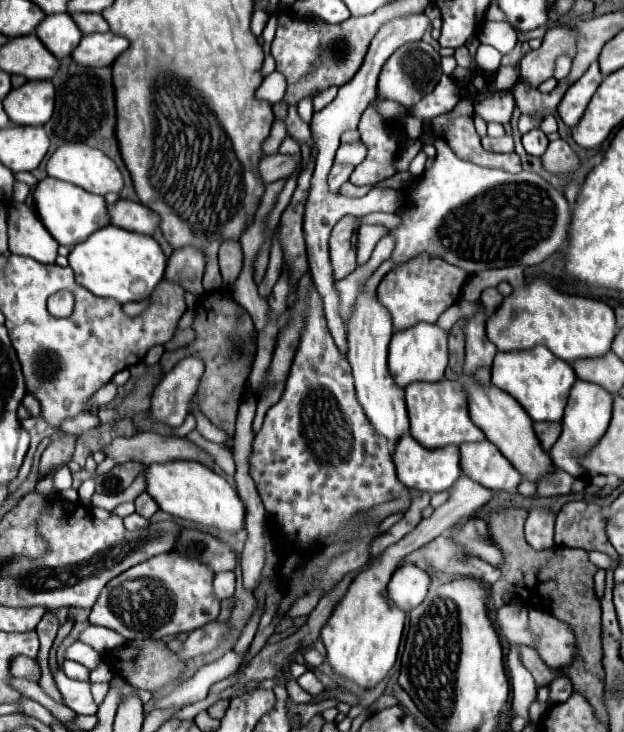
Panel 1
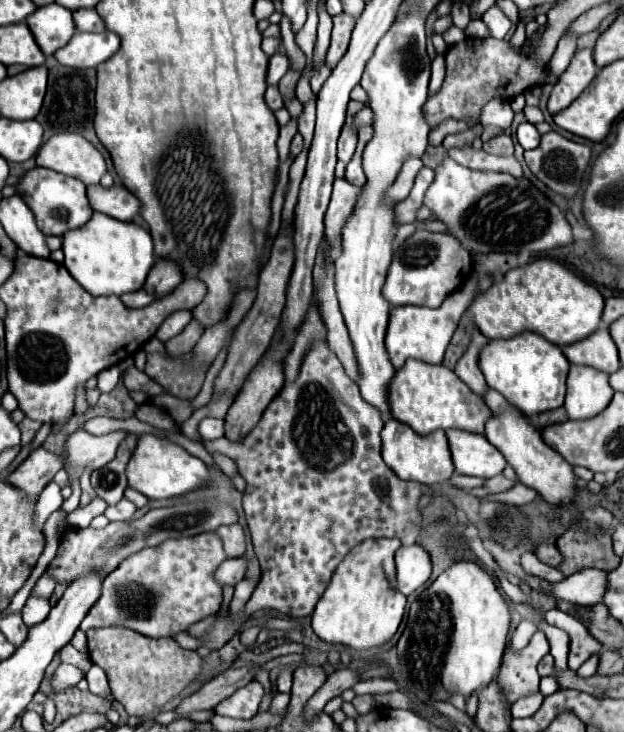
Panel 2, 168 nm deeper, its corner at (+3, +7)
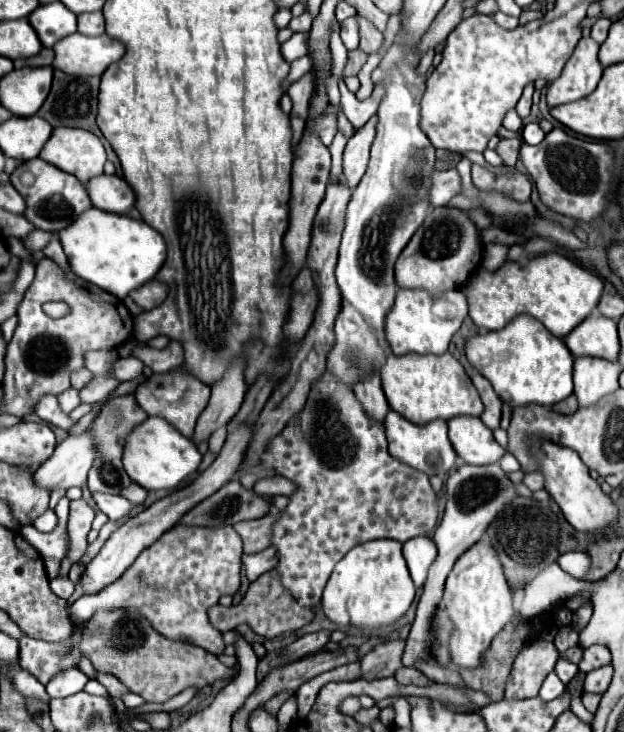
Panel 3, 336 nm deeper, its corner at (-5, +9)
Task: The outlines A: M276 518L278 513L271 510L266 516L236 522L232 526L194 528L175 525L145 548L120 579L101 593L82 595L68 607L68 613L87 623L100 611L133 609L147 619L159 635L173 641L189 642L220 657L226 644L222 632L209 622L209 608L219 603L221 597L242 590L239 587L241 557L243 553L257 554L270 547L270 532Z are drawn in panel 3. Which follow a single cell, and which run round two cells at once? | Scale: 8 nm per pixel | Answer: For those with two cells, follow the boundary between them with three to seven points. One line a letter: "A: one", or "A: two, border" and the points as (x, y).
A: two, border (232, 525), (232, 528), (241, 540), (241, 549), (244, 552)

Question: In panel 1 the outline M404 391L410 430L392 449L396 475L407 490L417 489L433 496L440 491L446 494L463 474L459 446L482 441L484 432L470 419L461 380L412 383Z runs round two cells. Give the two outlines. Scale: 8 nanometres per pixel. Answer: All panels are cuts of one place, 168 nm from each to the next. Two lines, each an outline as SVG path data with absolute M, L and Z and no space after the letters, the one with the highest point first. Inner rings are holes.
M441 380L436 383L412 383L404 388L410 430L415 441L427 449L463 446L482 441L484 432L470 419L467 396L461 380Z
M406 434L398 440L395 448L392 449L392 460L394 460L395 471L398 479L407 490L417 489L421 492L431 493L436 496L436 493L452 488L452 485L463 474L460 466L460 448L459 446L446 446L437 449L427 449L418 441L414 440L412 434Z

